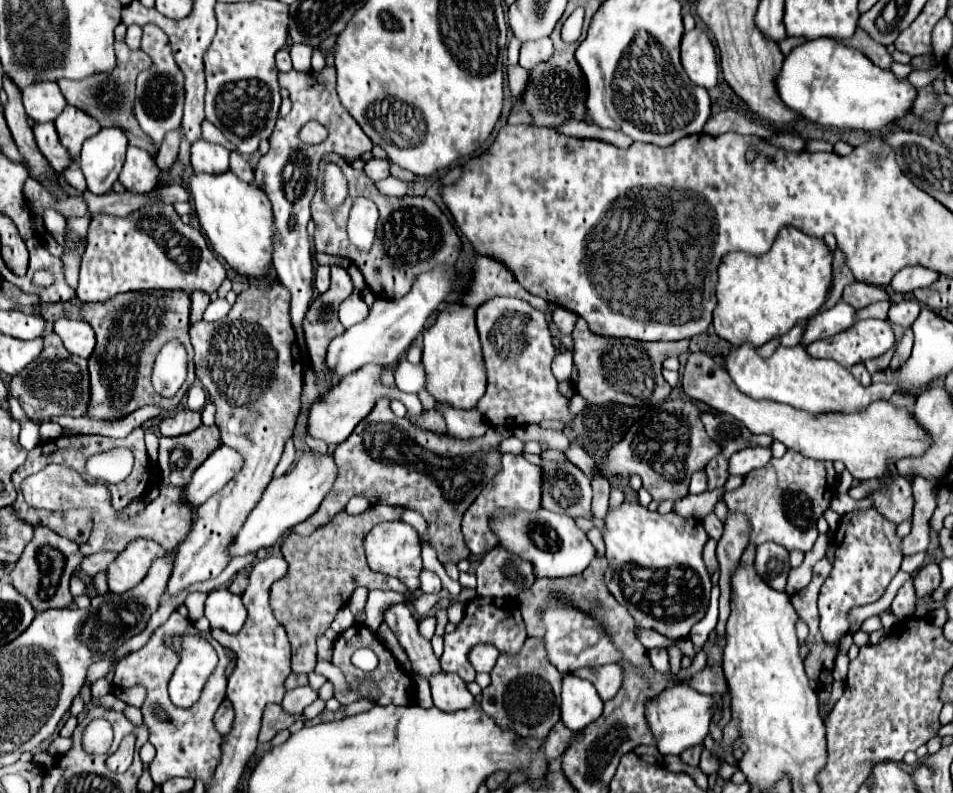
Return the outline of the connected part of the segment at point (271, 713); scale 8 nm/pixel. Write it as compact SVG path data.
M268 705L264 709L264 717L262 717L262 729L260 729L260 743L268 743L278 731L288 729L294 721L298 721L304 715L290 715L286 713L280 705Z

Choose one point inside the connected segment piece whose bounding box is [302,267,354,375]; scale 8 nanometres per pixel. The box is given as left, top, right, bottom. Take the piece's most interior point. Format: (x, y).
(321, 324)

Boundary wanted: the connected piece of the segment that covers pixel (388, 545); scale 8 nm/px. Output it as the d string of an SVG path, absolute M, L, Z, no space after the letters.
M390 521L390 523L378 523L364 539L364 551L366 559L372 571L380 571L386 575L398 577L408 591L418 589L418 575L422 571L422 557L420 557L420 543L418 533L414 527L402 523L402 521Z

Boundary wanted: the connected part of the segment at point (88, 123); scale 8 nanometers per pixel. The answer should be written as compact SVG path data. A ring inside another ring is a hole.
M66 105L54 123L60 143L68 149L68 155L72 159L78 159L82 143L100 131L100 123L96 119L72 105Z

